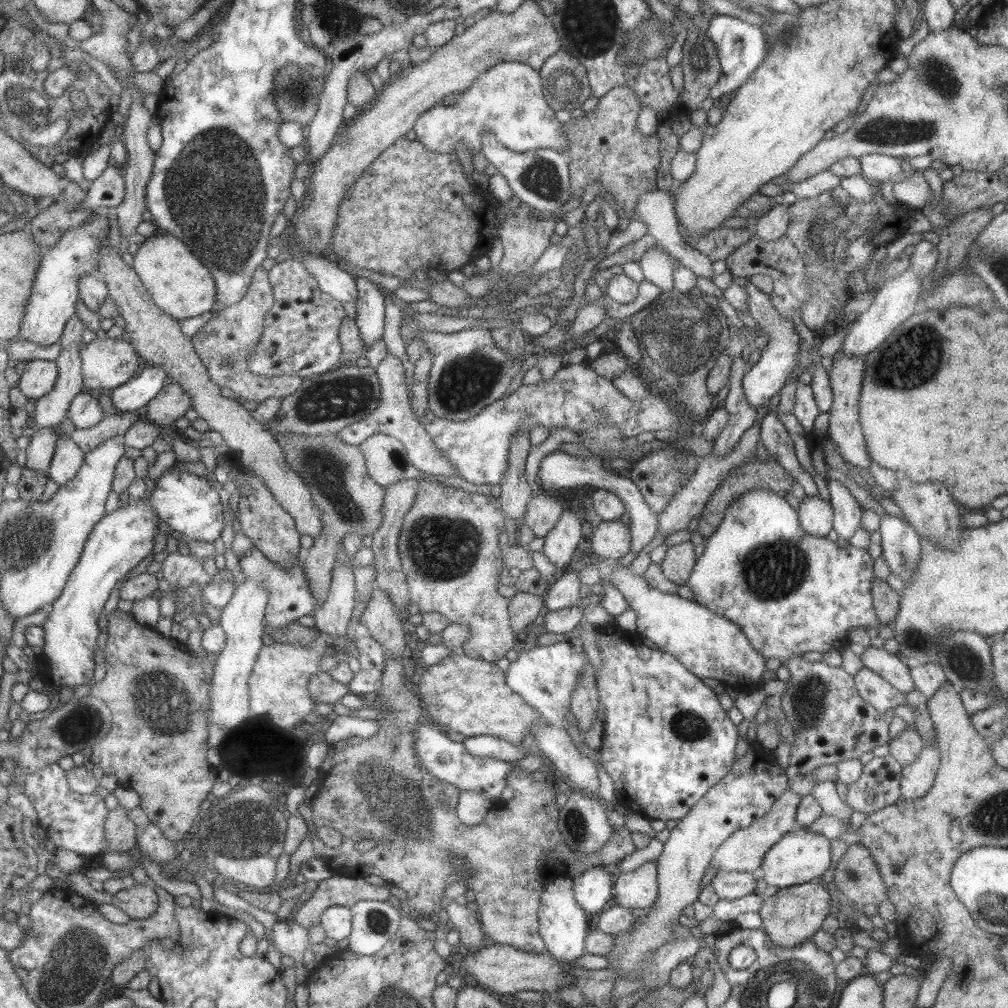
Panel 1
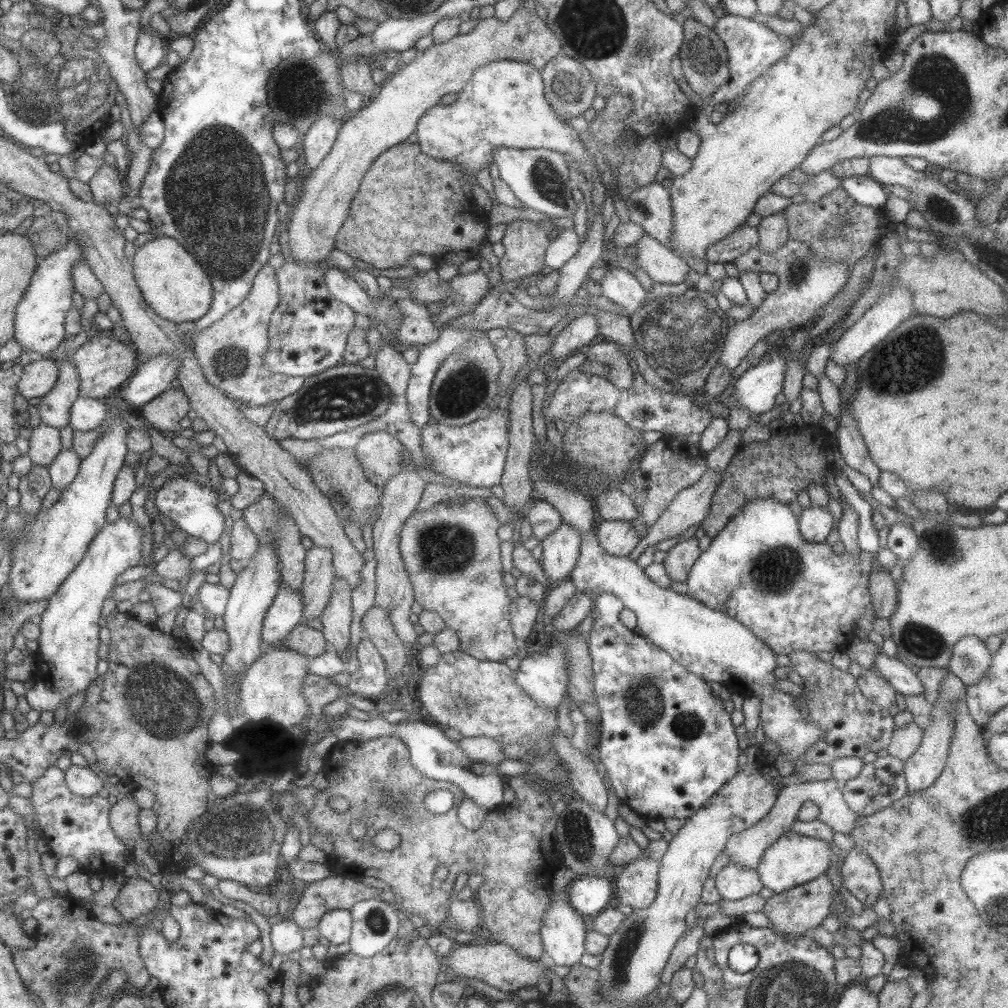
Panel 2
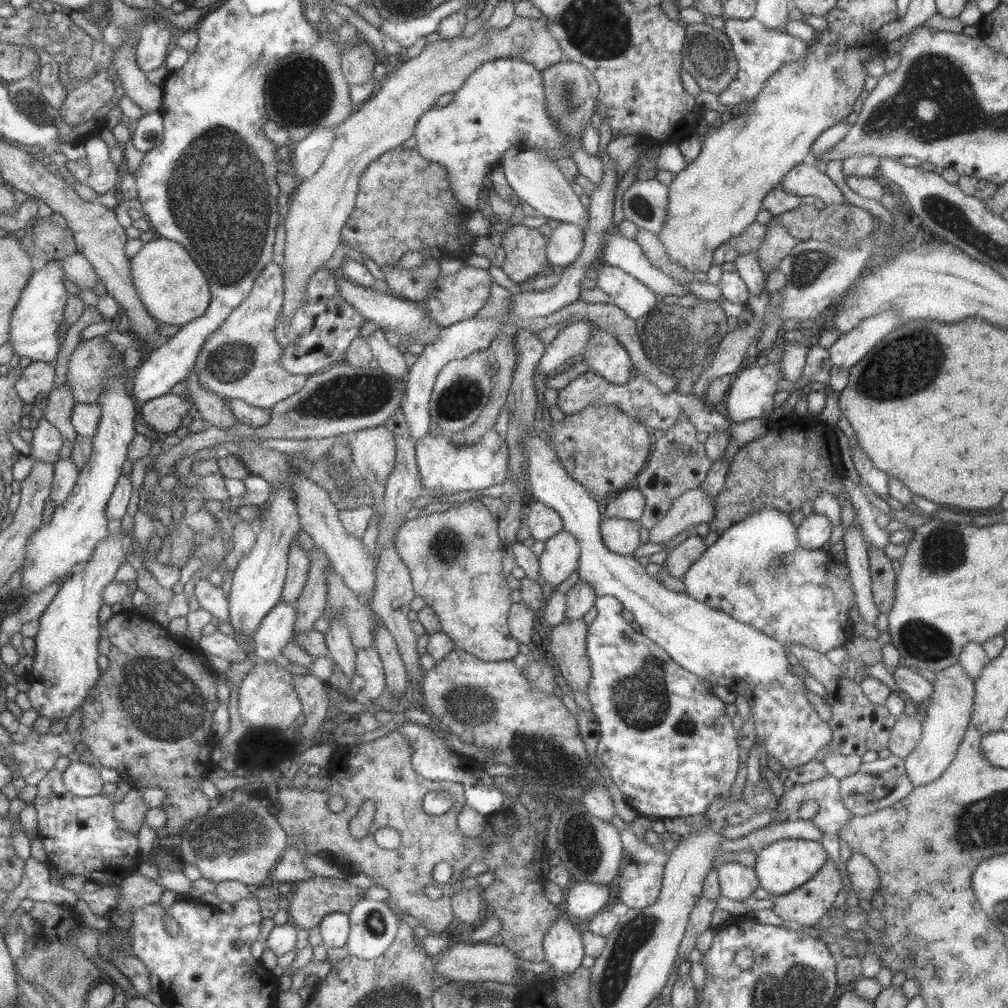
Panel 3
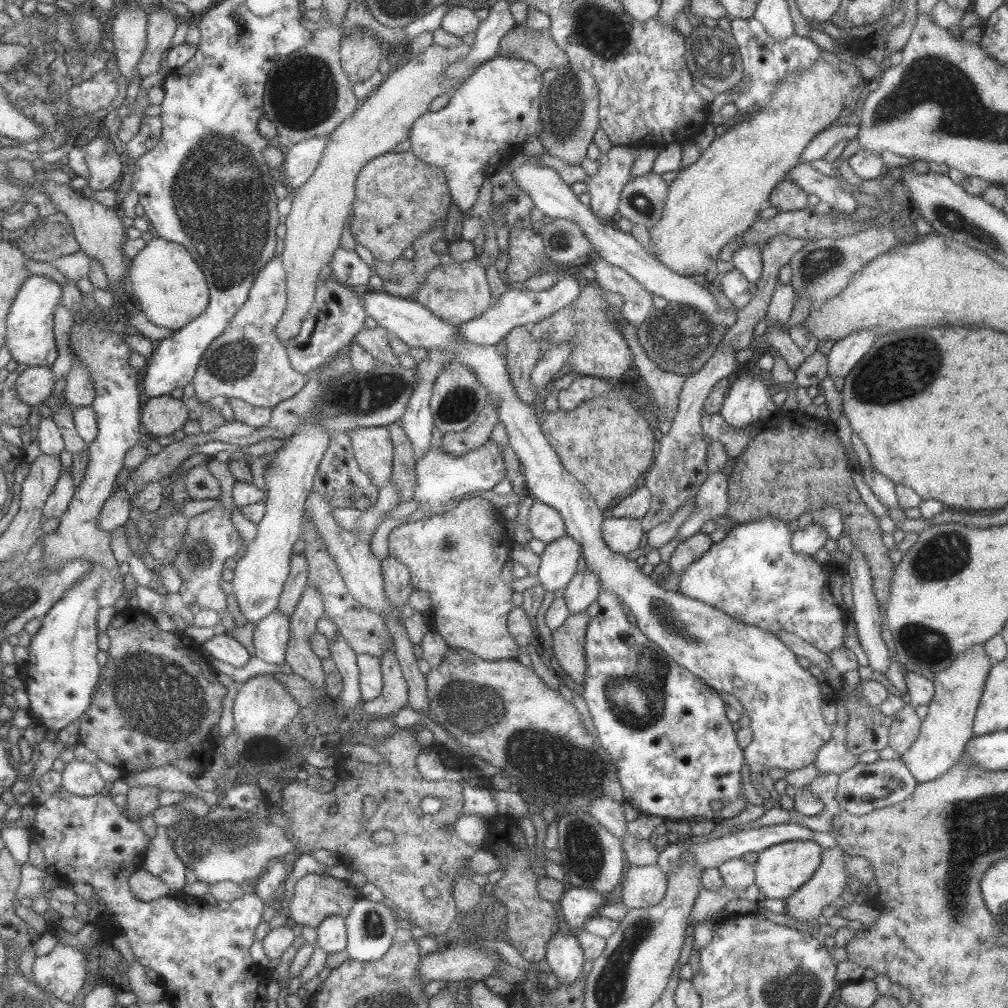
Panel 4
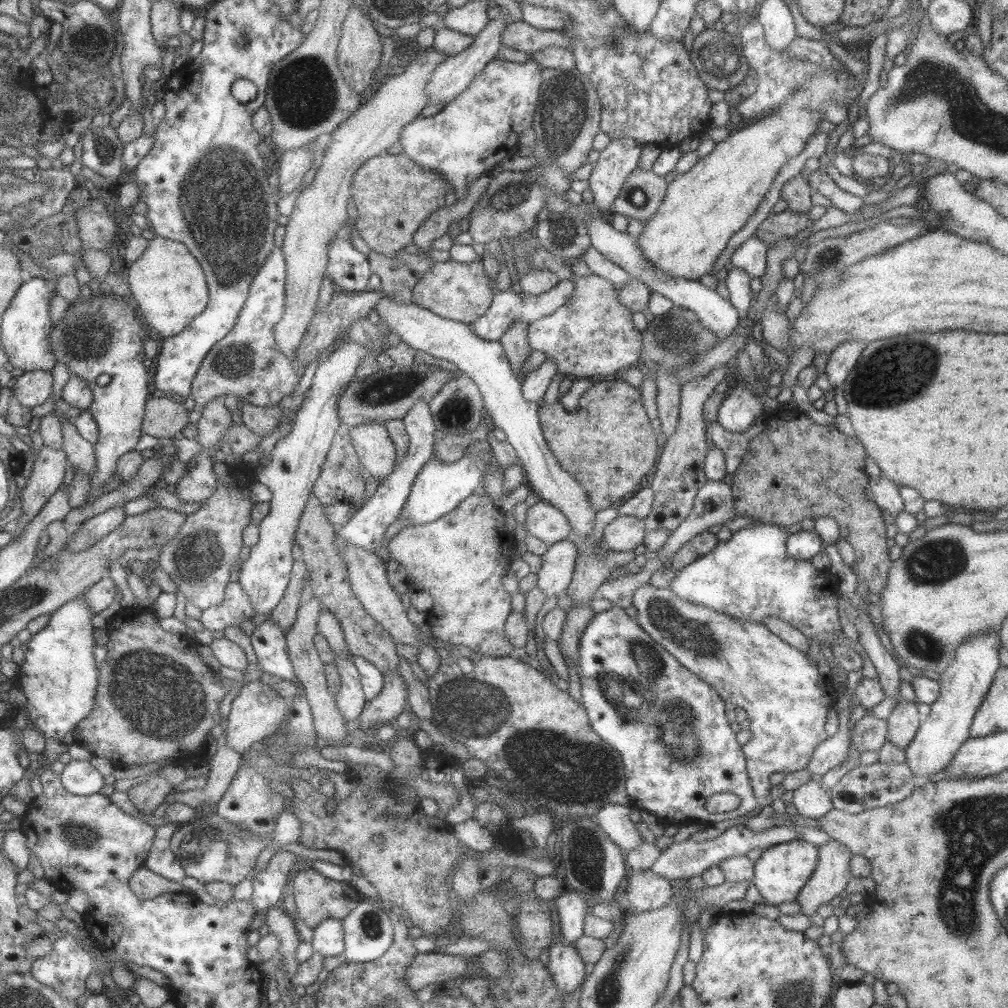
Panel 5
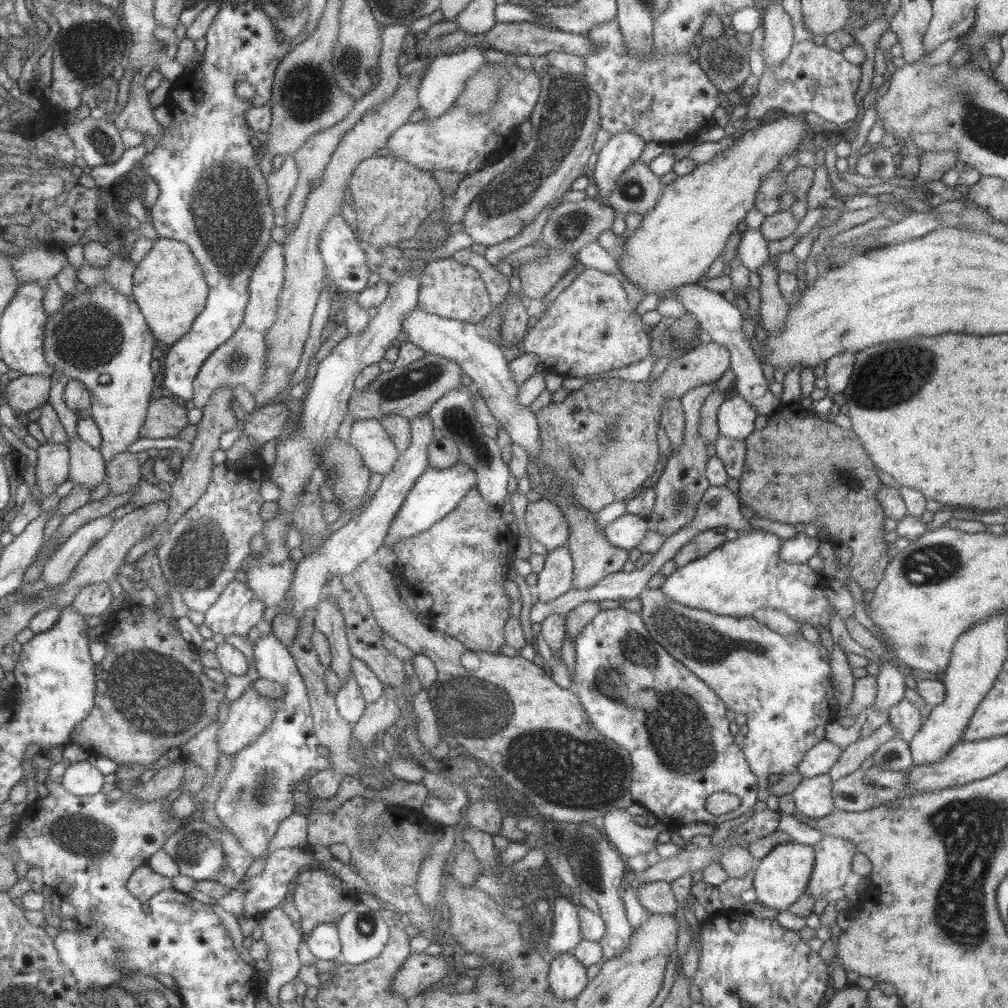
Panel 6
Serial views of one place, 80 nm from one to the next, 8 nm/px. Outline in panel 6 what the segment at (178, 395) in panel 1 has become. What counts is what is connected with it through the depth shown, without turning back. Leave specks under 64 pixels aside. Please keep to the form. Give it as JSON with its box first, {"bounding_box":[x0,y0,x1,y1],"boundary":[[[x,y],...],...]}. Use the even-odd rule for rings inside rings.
{"bounding_box":[140,397,188,437],"boundary":[[[174,397],[150,399],[147,415],[140,428],[140,437],[177,437],[178,432],[188,425],[187,410]]]}

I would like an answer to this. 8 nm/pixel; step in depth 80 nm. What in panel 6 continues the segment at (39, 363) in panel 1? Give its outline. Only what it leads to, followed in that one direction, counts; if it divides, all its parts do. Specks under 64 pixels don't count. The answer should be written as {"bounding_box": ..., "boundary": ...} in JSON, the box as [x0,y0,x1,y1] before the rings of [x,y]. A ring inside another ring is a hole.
{"bounding_box":[5,375,49,412],"boundary":[[[20,375],[11,379],[5,388],[5,402],[15,412],[28,412],[37,409],[45,403],[49,394],[49,377],[36,375]]]}

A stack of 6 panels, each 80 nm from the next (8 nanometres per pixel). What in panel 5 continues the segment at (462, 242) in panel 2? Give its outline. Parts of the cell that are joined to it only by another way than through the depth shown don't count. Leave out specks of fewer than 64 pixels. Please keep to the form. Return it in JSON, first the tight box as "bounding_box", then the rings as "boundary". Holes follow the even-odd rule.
{"bounding_box":[350,153,447,257],"boundary":[[[401,153],[375,156],[359,167],[350,183],[357,212],[354,229],[371,251],[391,257],[412,243],[413,233],[425,218],[445,206],[447,190],[441,175],[417,166]]]}

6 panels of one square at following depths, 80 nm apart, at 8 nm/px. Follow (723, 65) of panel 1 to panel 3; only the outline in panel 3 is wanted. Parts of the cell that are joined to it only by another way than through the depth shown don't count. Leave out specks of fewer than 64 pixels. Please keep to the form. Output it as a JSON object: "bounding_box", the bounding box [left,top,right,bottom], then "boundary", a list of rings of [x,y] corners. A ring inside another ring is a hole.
{"bounding_box":[717,17,806,107],"boundary":[[[755,17],[741,20],[728,18],[723,21],[723,34],[731,45],[731,52],[736,60],[736,71],[729,84],[717,95],[718,102],[725,107],[739,104],[743,99],[752,101],[759,92],[763,81],[783,64],[800,59],[806,53],[805,41],[781,31],[768,29]]]}

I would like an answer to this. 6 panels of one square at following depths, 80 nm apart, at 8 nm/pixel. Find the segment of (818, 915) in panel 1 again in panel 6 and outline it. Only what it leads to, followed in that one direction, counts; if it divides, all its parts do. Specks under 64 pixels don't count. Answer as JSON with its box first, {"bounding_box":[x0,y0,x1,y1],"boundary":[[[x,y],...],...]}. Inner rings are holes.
{"bounding_box":[807,835,856,901],"boundary":[[[822,835],[814,848],[814,863],[807,884],[809,896],[815,901],[824,899],[833,888],[841,888],[852,880],[852,856],[856,848],[844,838]]]}

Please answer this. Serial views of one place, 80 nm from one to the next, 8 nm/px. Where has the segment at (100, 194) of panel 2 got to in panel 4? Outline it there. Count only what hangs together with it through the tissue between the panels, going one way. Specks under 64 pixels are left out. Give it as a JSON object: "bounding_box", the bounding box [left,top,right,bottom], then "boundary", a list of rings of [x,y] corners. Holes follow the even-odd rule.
{"bounding_box":[83,135,125,191],"boundary":[[[94,135],[88,138],[89,144],[83,147],[85,154],[84,164],[89,170],[87,186],[92,191],[103,191],[123,174],[125,169],[124,153],[118,154],[113,142],[106,138]]]}

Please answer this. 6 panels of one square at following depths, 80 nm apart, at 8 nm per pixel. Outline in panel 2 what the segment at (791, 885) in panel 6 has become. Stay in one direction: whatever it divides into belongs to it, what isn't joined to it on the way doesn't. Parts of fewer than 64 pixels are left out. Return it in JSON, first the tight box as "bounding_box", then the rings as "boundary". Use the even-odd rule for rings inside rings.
{"bounding_box":[755,830,832,893],"boundary":[[[791,830],[783,833],[761,855],[755,868],[759,881],[763,887],[771,889],[774,893],[780,893],[818,878],[832,864],[830,845],[817,837],[803,836]]]}

